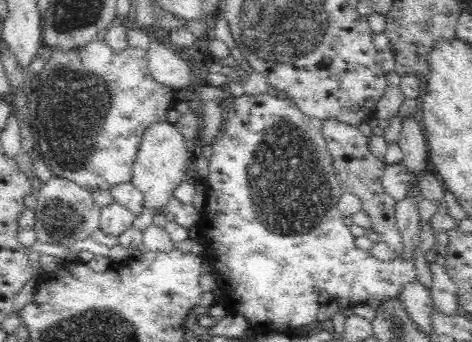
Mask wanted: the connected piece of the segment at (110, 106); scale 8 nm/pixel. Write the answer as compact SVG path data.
M94 38L92 42L89 42L85 47L77 51L64 53L60 50L52 50L51 55L52 58L48 60L48 64L44 66L44 70L38 76L40 84L38 85L38 90L35 90L36 94L38 94L38 110L35 110L36 118L34 118L33 129L36 152L45 161L46 165L48 165L52 174L78 184L78 186L90 194L96 192L96 190L111 192L112 188L120 184L131 183L133 165L135 164L136 154L139 152L140 140L143 139L144 132L152 124L166 122L166 110L177 104L172 98L172 93L175 90L154 80L151 72L148 71L147 53L144 53L142 50L136 50L136 48L130 48L130 50L124 49L122 52L116 53L108 47L105 39L98 40Z

